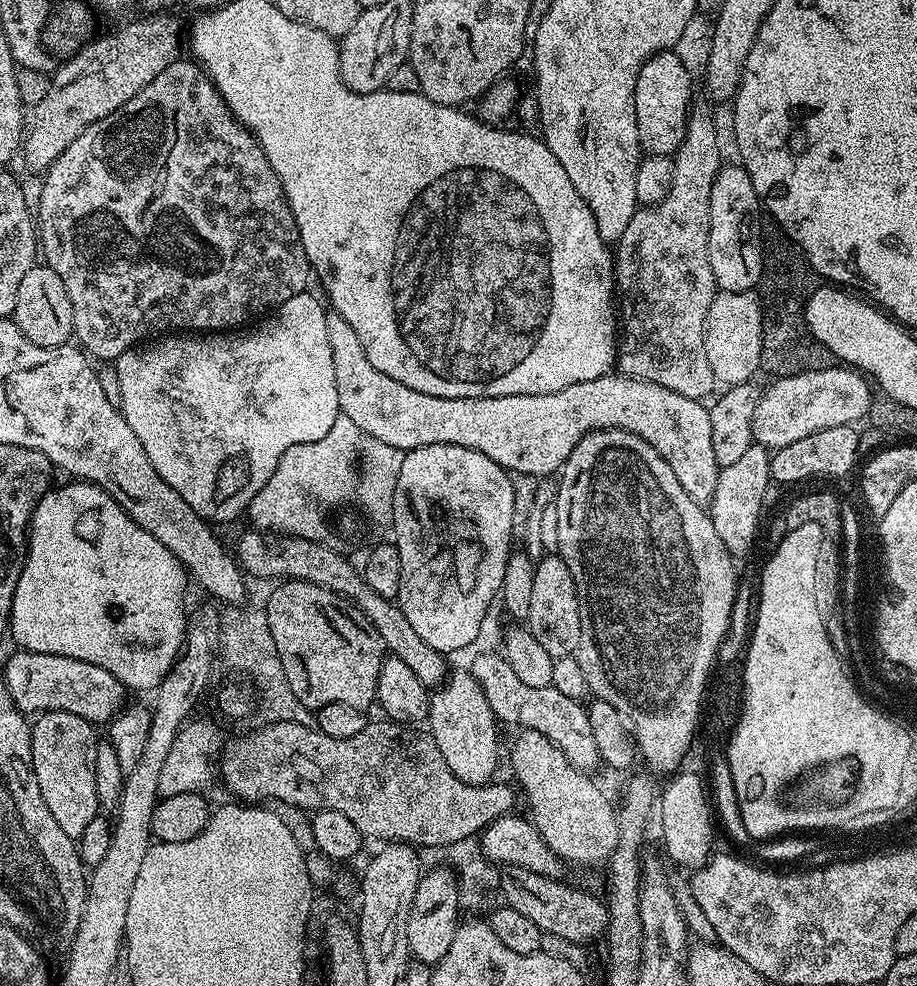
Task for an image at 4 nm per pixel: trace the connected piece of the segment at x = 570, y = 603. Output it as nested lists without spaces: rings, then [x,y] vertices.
[[[545,554],[539,557],[533,570],[530,612],[526,621],[534,638],[551,656],[573,655],[580,641],[580,607],[574,578],[570,575],[570,566],[559,554]]]

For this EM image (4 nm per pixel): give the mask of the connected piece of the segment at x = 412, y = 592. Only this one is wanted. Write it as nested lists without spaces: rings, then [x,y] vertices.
[[[439,444],[404,453],[398,486],[394,486],[392,523],[398,558],[402,558],[402,586],[398,603],[414,631],[434,650],[445,654],[468,648],[480,636],[492,599],[501,595],[503,575],[512,545],[512,523],[516,520],[513,477],[498,462],[466,446]]]

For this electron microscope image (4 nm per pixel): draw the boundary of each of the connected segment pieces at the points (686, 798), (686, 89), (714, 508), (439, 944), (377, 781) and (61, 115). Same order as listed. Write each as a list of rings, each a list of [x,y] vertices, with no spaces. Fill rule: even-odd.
[[[677,771],[669,779],[673,780],[659,793],[658,820],[660,816],[660,832],[664,835],[664,848],[668,851],[669,858],[676,863],[673,865],[684,870],[695,870],[707,864],[714,852],[712,849],[714,808],[710,803],[710,792],[705,781],[703,784],[696,772],[684,771]]]
[[[669,50],[654,54],[638,74],[634,90],[634,118],[638,126],[640,151],[650,156],[672,156],[678,146],[682,146],[682,138],[686,134],[688,114],[694,104],[692,76],[678,53]]]
[[[753,442],[735,462],[721,468],[718,474],[718,486],[714,486],[710,515],[714,522],[714,530],[718,530],[718,538],[722,538],[722,546],[726,546],[733,558],[747,548],[755,528],[756,509],[759,508],[760,492],[763,492],[764,479],[770,471],[771,457],[763,444]]]
[[[443,867],[436,868],[433,872],[425,871],[421,875],[408,923],[408,950],[411,959],[433,966],[440,964],[442,958],[446,958],[446,950],[450,950],[450,942],[454,942],[454,934],[458,927],[456,915],[462,911],[456,873],[451,867]]]
[[[380,718],[380,721],[370,722],[362,730],[362,734],[354,734],[354,738],[330,738],[330,734],[322,734],[320,729],[307,728],[306,726],[298,726],[294,722],[278,722],[277,724],[264,724],[260,726],[257,732],[252,732],[249,736],[240,736],[232,745],[223,749],[222,755],[218,760],[218,776],[224,779],[224,784],[233,792],[235,799],[240,802],[272,802],[268,800],[281,800],[284,804],[293,804],[296,808],[312,808],[311,810],[334,810],[338,814],[346,814],[346,818],[350,818],[350,822],[354,822],[354,826],[358,826],[358,830],[369,841],[380,840],[379,842],[399,842],[401,844],[410,844],[417,849],[437,848],[443,850],[448,848],[454,842],[462,842],[479,837],[480,833],[494,823],[498,818],[509,815],[513,811],[512,808],[516,804],[517,793],[514,791],[513,785],[496,784],[497,782],[489,782],[486,784],[467,784],[462,782],[462,778],[458,778],[450,770],[450,766],[446,766],[446,758],[442,758],[442,750],[438,750],[438,746],[432,741],[431,735],[425,734],[423,731],[413,730],[411,727],[403,724],[397,724],[387,718]]]
[[[172,14],[148,15],[152,16],[146,17],[145,20],[136,20],[133,24],[128,24],[125,28],[110,33],[109,36],[100,36],[96,41],[93,39],[91,42],[85,43],[79,52],[67,57],[61,63],[64,64],[61,68],[59,65],[55,69],[54,75],[51,77],[53,80],[49,82],[44,97],[37,102],[33,112],[31,109],[30,123],[27,125],[26,135],[22,140],[22,157],[24,156],[25,162],[37,174],[43,173],[51,167],[58,158],[58,154],[62,154],[62,150],[66,150],[66,146],[70,146],[70,142],[74,142],[74,138],[78,138],[78,134],[82,134],[82,130],[86,130],[86,126],[114,114],[114,110],[118,110],[122,106],[126,106],[126,102],[130,102],[130,98],[134,98],[134,94],[138,94],[138,90],[142,90],[142,86],[150,86],[150,82],[154,82],[154,78],[158,78],[158,74],[162,74],[162,70],[166,70],[166,66],[181,59],[182,32],[180,36],[179,22],[172,17]]]

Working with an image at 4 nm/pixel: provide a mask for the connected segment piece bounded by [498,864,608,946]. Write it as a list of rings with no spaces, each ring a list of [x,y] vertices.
[[[506,864],[500,868],[498,892],[499,895],[504,895],[503,903],[507,907],[518,910],[518,914],[530,918],[530,922],[534,922],[534,926],[538,926],[541,932],[549,937],[568,940],[571,944],[588,946],[591,940],[596,940],[599,936],[601,939],[608,931],[608,905],[601,897],[599,900],[598,897],[591,896],[590,893],[583,892],[580,888],[571,888],[570,885],[564,883],[563,879],[555,880],[549,876],[534,874],[534,870],[522,870],[522,866]]]

